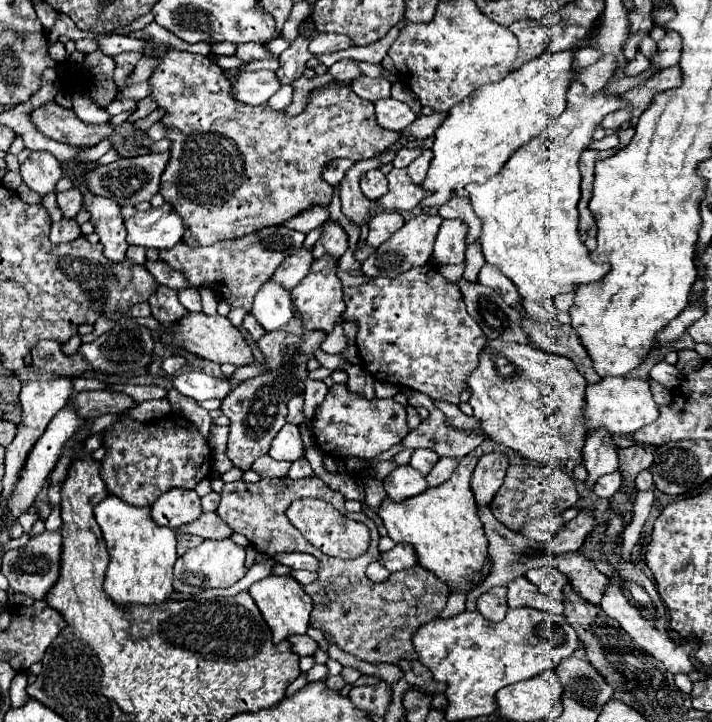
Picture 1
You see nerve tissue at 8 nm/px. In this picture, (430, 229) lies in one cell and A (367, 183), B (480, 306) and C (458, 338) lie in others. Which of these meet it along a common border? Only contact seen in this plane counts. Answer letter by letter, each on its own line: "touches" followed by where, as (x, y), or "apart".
A: apart
B: apart
C: touches (401, 273)

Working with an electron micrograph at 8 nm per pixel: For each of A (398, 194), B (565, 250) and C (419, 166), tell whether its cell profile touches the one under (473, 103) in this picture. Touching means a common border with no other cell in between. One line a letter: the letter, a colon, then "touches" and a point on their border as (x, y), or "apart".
A: touches (424, 196)
B: touches (538, 134)
C: touches (429, 166)

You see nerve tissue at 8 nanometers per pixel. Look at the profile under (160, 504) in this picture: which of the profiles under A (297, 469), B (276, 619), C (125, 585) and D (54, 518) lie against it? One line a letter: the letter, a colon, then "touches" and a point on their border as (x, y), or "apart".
A: apart
B: apart
C: touches (157, 523)
D: apart

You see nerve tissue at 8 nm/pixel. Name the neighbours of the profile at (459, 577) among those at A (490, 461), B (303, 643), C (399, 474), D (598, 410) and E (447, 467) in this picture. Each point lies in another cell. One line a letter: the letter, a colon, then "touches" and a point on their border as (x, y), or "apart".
A: touches (469, 481)
B: apart
C: touches (406, 498)
D: apart
E: touches (448, 478)

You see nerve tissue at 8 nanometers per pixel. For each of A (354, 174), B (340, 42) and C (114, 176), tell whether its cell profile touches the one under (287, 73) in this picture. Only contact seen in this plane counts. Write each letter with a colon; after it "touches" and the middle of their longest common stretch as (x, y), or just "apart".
A: apart
B: touches (309, 47)
C: apart

